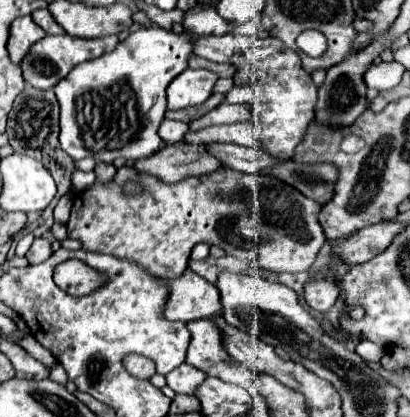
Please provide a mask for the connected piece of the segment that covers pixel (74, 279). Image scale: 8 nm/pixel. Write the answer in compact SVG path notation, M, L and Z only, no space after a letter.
M68 260L54 270L54 282L58 288L72 296L84 296L92 294L100 286L106 284L106 276L98 270L88 268L88 264L80 260Z

